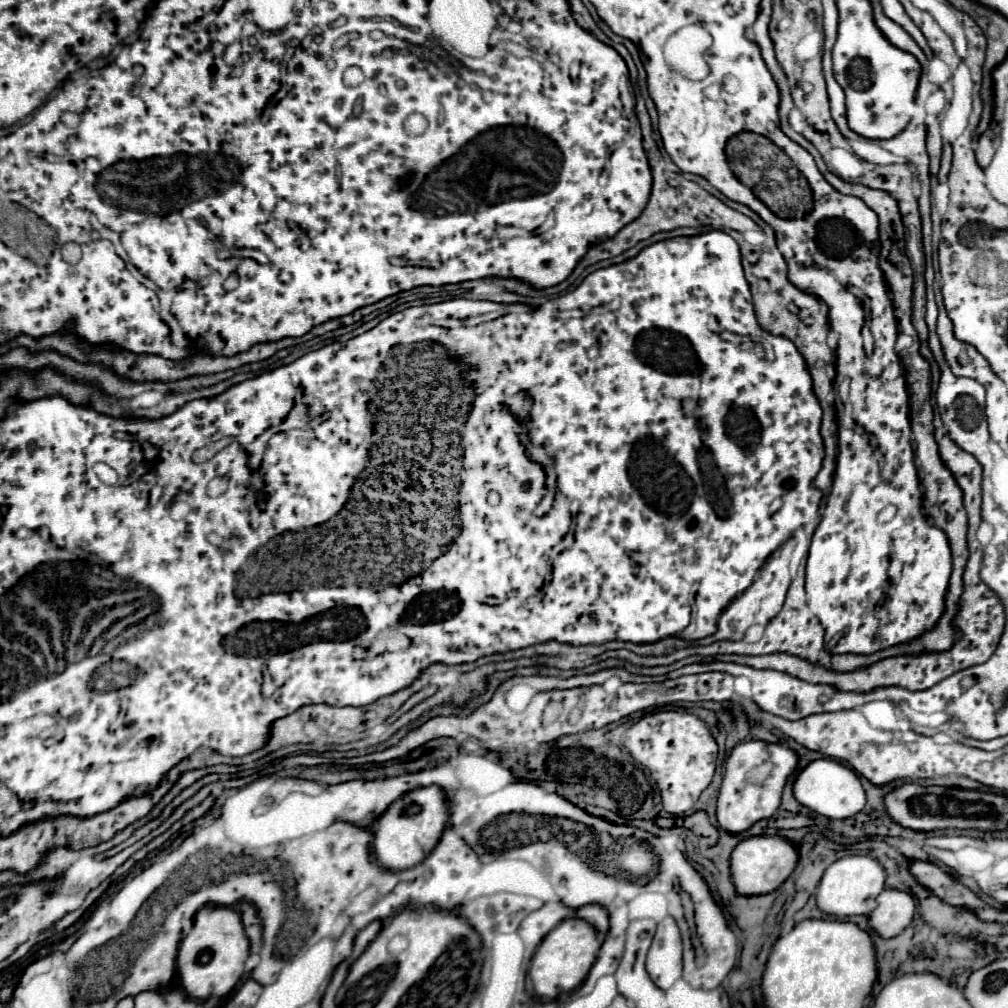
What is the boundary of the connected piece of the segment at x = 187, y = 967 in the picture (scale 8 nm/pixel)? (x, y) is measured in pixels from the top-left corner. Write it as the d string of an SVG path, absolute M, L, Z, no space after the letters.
M216 907L214 911L202 909L196 915L192 931L184 937L176 967L178 967L178 981L188 993L188 997L206 1001L208 997L226 997L244 973L244 963L248 959L248 937L242 927L242 919L234 909Z

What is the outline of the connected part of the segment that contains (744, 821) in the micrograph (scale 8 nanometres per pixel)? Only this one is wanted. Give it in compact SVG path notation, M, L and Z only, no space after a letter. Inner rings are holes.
M744 741L734 747L726 761L726 773L718 795L718 823L724 831L738 835L762 819L770 819L780 807L782 789L798 765L798 755L784 747L764 741ZM752 779L764 779L754 783Z

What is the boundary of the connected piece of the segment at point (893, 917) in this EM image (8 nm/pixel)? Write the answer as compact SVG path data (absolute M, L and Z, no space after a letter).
M884 889L880 897L876 897L876 901L878 907L868 915L868 921L880 937L896 937L912 923L916 903L910 893L898 889Z

